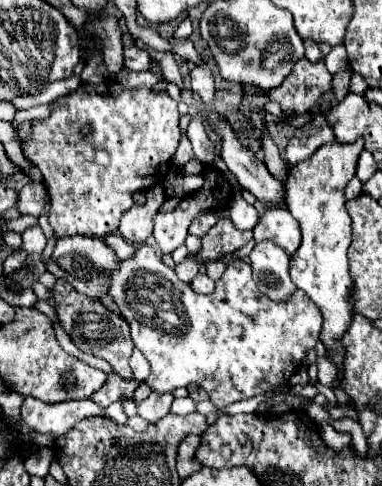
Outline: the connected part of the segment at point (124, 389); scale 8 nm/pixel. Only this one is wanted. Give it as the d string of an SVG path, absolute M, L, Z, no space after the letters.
M110 375L108 379L106 379L106 383L90 397L94 403L98 403L100 407L108 407L110 403L114 403L114 401L118 401L120 397L126 397L126 399L132 399L132 393L134 393L134 389L137 389L143 382L139 381L126 381L126 379L122 379L120 375Z

